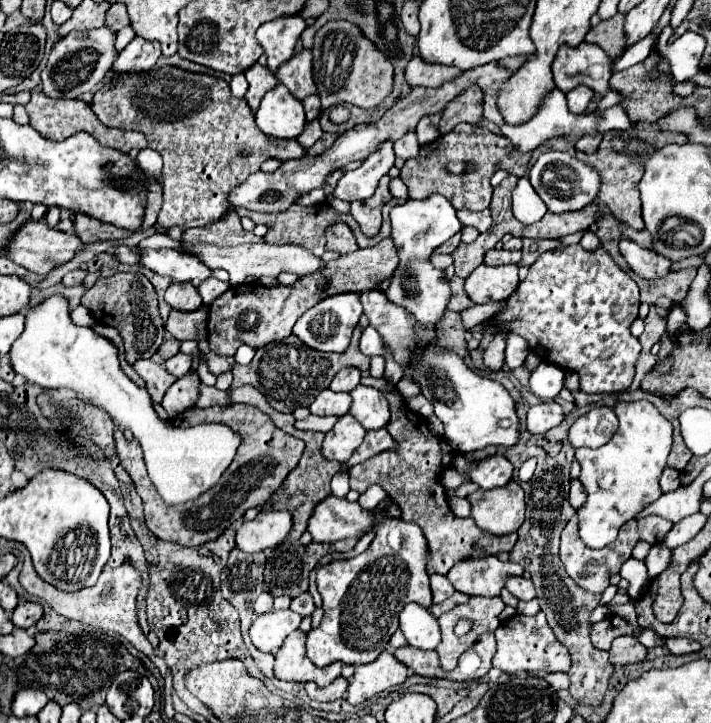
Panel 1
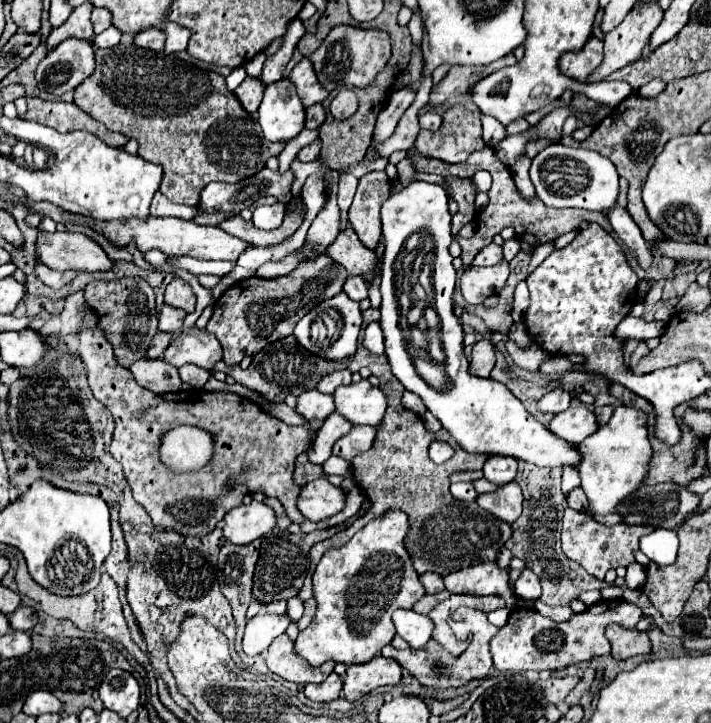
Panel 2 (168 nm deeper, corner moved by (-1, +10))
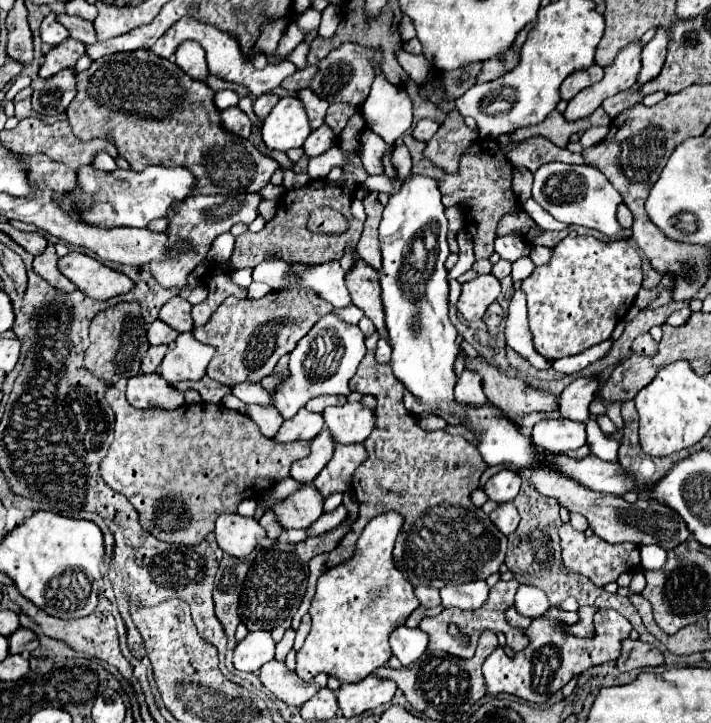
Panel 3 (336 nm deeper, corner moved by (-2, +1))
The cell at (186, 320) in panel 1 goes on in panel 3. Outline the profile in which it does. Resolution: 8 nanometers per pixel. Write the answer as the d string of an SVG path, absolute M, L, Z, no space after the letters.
M156 319L156 321L146 329L146 337L148 337L148 343L150 343L150 345L170 345L170 343L178 337L178 333L176 333L172 327L164 325L160 319Z

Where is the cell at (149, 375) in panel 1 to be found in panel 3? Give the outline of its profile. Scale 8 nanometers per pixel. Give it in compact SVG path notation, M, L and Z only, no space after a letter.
M158 373L136 375L128 379L126 399L136 409L178 409L184 405L184 393L170 387Z

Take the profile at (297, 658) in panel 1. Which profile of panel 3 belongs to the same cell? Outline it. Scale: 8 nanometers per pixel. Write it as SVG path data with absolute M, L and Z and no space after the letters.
M274 659L268 665L262 665L260 681L276 699L284 701L290 707L302 707L310 697L314 697L322 687L326 687L328 677L318 675L314 681L304 683L294 671L288 671L284 663Z

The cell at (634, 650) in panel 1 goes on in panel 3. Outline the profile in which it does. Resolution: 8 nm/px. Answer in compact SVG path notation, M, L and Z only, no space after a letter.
M626 639L622 645L622 655L616 661L616 667L620 671L632 671L640 667L658 667L662 663L664 663L664 657L654 645Z

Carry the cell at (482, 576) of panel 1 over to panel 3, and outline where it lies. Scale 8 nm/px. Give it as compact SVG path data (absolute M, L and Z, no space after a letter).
M472 581L464 585L444 587L440 589L442 605L456 607L456 609L478 609L488 599L488 585L486 581Z

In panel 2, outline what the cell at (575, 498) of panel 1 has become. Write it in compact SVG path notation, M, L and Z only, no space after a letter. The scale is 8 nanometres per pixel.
M581 486L575 488L575 490L571 490L567 494L567 502L569 502L569 506L573 510L579 510L579 512L585 512L587 510L587 496L585 496L585 492L583 492Z

